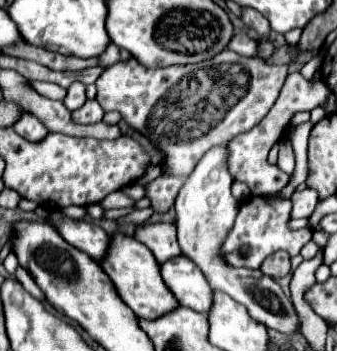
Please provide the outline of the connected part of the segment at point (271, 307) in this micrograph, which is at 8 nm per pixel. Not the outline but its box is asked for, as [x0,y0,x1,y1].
[175,147,299,333]

